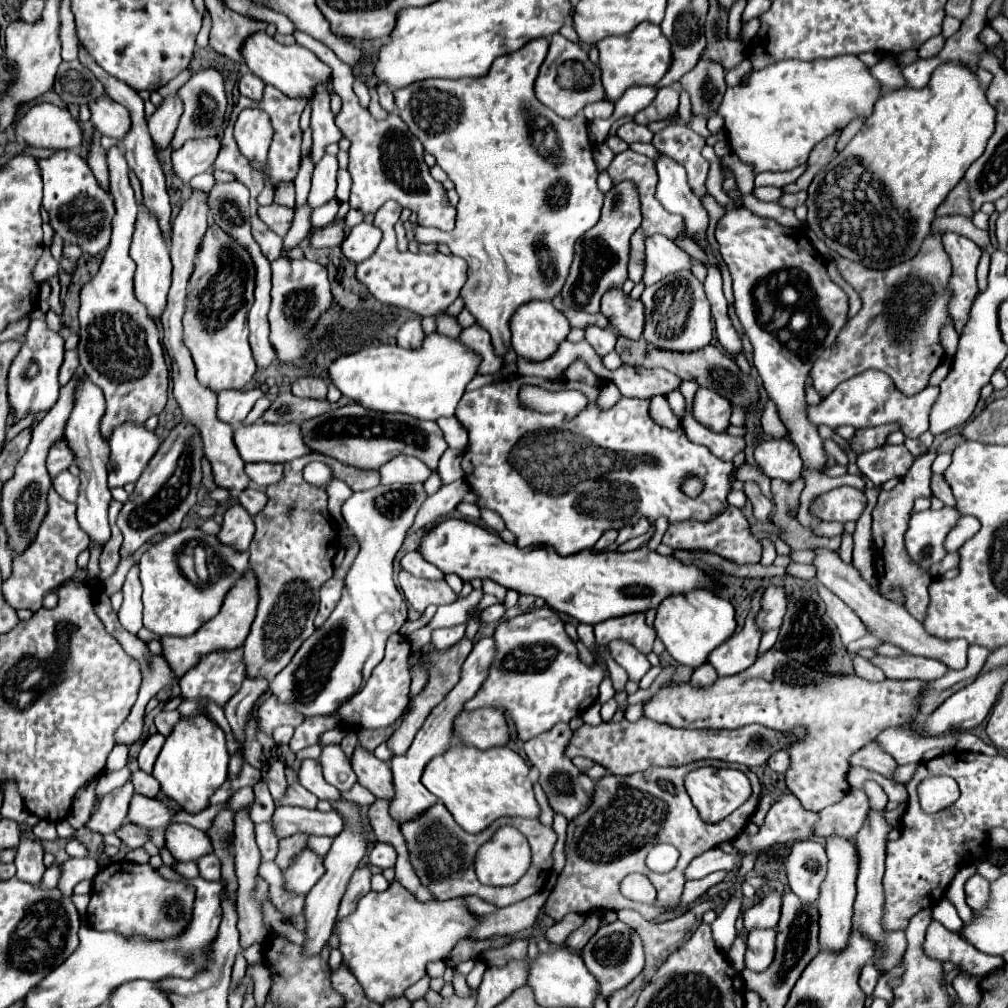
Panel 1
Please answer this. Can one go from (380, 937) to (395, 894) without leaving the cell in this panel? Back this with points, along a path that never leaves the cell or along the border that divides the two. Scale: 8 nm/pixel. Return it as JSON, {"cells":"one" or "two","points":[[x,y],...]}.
{"cells":"one","points":[[390,933],[386,921]]}

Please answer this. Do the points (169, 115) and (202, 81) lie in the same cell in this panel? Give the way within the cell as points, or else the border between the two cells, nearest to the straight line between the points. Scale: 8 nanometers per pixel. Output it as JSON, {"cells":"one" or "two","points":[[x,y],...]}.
{"cells":"two","points":[[170,147],[175,132],[177,131],[179,118],[183,113],[183,102],[181,102],[181,99],[176,95]]}

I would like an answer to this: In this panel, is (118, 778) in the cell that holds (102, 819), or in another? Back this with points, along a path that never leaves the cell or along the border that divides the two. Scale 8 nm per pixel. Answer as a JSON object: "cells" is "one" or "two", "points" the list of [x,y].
{"cells":"two","points":[[90,815],[96,812],[103,796],[124,786],[130,779]]}

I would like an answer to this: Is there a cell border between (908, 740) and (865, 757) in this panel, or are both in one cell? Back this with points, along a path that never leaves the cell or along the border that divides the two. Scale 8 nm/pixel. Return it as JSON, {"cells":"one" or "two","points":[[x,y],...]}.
{"cells":"two","points":[[877,739],[878,743],[880,744],[880,747],[883,748],[885,752],[888,752],[895,759],[897,765]]}

